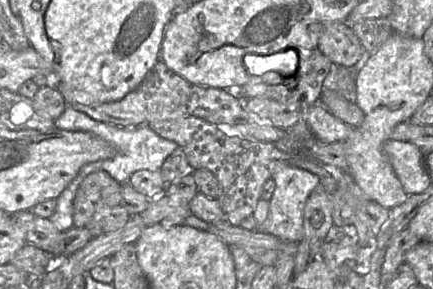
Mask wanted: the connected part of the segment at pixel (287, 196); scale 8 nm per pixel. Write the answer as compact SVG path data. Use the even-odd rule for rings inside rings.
M278 162L271 178L275 181L275 189L269 201L269 213L265 222L258 226L256 231L299 243L304 237L304 206L311 192L320 184L320 179L314 173L287 162Z

